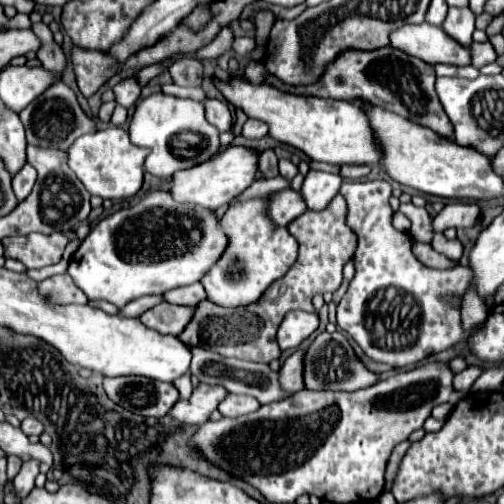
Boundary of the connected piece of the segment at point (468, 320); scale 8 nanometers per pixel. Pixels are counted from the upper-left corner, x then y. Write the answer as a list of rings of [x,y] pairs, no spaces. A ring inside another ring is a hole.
[[[468,291],[462,305],[462,327],[472,329],[478,323],[484,323],[486,313],[488,313],[488,307],[484,305],[484,301],[474,291]]]

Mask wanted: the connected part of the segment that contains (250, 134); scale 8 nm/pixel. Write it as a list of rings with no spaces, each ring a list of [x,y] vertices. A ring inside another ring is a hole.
[[[248,119],[242,127],[242,135],[248,139],[262,139],[268,135],[268,125],[258,119]]]

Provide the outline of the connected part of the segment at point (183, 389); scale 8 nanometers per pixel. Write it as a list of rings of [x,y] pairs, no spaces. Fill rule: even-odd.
[[[184,375],[182,379],[176,379],[176,381],[174,381],[174,387],[180,391],[180,399],[190,399],[190,395],[192,395],[190,375]]]

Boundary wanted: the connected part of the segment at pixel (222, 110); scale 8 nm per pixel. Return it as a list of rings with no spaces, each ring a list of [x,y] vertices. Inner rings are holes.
[[[206,99],[206,119],[216,125],[220,131],[230,131],[232,129],[232,113],[226,103],[218,99]]]

